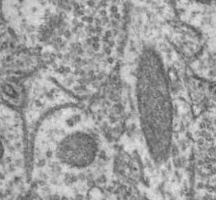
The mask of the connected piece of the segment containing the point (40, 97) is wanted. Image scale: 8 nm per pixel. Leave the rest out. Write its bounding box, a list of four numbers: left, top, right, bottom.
[19,65,89,170]

